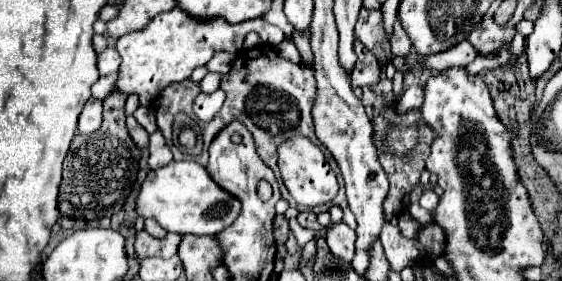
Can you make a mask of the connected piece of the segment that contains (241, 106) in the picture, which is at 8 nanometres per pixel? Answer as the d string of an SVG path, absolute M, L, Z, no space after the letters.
M254 47L254 51L242 51L230 73L226 73L226 77L222 79L220 85L226 91L226 101L222 105L222 109L212 117L212 121L202 123L202 133L204 133L204 153L198 155L198 163L206 165L208 163L208 147L212 143L212 139L232 121L240 121L246 125L246 129L254 135L256 147L258 147L258 155L264 163L273 169L277 183L279 185L281 196L288 201L292 201L288 189L284 185L278 170L277 164L277 147L286 141L292 135L306 135L310 141L314 141L320 147L326 156L326 159L336 174L339 184L338 193L340 193L340 207L343 210L343 222L349 227L356 228L357 223L354 214L350 211L348 203L346 203L346 193L344 179L340 169L334 161L329 151L316 139L314 135L314 125L312 125L312 97L316 97L316 81L314 81L314 73L308 67L300 67L288 59L282 59L276 51L266 51L262 47Z

